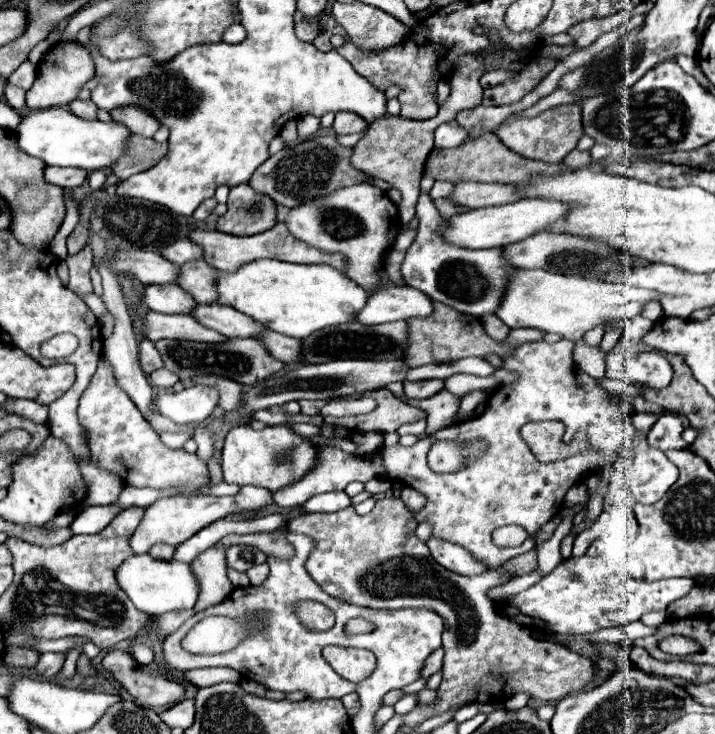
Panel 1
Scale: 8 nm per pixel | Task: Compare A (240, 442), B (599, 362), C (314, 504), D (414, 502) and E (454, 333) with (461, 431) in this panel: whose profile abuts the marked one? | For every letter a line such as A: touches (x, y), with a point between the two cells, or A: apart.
A: touches (303, 474)
B: touches (579, 366)
C: touches (319, 493)
D: touches (420, 492)
E: touches (521, 344)

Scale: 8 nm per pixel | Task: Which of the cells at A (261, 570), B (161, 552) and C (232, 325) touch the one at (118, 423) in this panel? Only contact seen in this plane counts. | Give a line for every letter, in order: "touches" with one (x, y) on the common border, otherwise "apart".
A: apart
B: apart
C: apart

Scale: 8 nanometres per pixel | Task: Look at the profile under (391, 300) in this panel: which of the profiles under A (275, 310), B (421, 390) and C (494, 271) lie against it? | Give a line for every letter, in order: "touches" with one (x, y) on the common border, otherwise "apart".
A: touches (362, 307)
B: apart
C: touches (420, 291)

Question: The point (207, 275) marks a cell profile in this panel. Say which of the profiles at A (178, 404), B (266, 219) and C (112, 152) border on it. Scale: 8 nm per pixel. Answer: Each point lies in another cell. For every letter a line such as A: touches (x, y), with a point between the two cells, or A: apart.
A: apart
B: apart
C: apart

